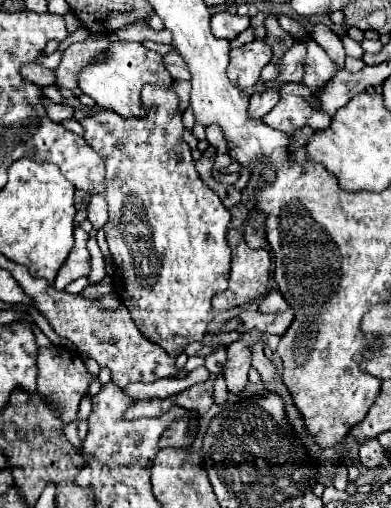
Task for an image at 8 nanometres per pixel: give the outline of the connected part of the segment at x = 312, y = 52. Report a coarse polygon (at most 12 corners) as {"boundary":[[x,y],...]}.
{"boundary":[[307,42],[303,82],[315,92],[339,72],[321,46]]}

